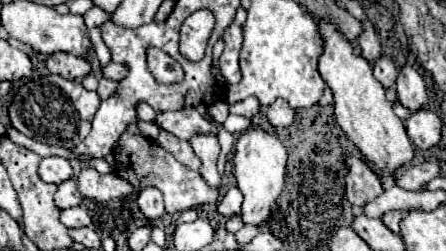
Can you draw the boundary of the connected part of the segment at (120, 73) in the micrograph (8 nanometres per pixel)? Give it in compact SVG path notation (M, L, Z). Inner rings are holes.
M109 63L105 69L103 69L103 77L105 79L113 79L113 81L121 81L127 77L127 65L121 65L121 63Z

